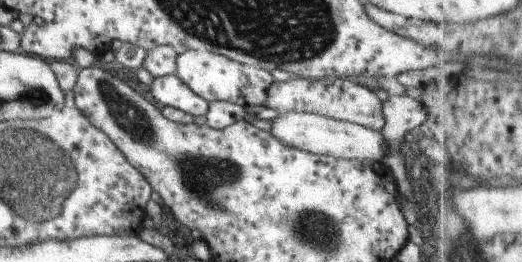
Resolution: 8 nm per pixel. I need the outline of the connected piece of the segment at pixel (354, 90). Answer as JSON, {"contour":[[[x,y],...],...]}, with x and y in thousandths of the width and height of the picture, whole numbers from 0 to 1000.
{"contour":[[[557,290],[544,313],[525,309],[508,359],[502,408],[523,420],[533,439],[556,427],[596,431],[644,462],[661,462],[713,500],[728,500],[734,489],[730,385],[722,374],[722,359],[667,302],[638,294],[586,302]]]}

